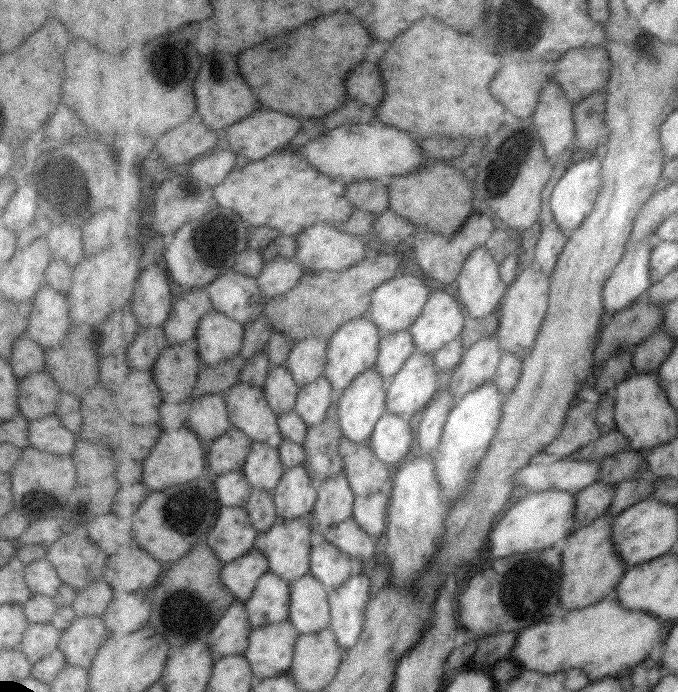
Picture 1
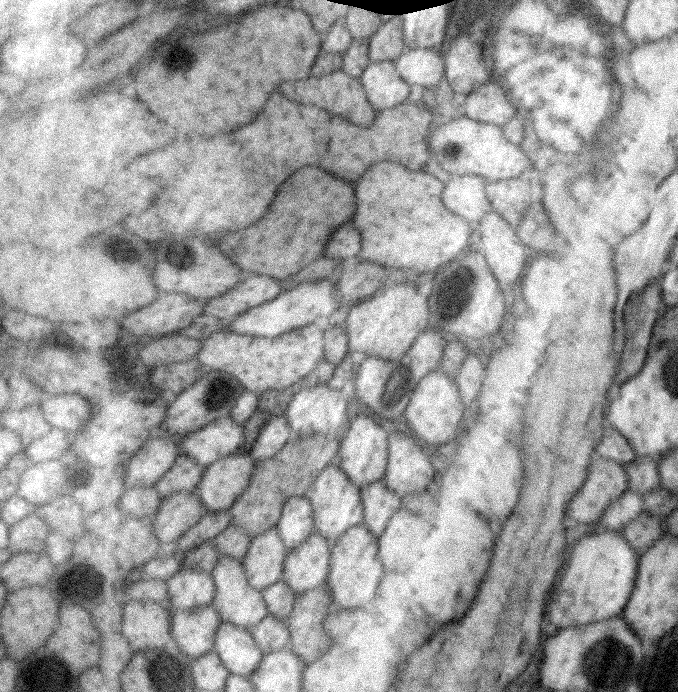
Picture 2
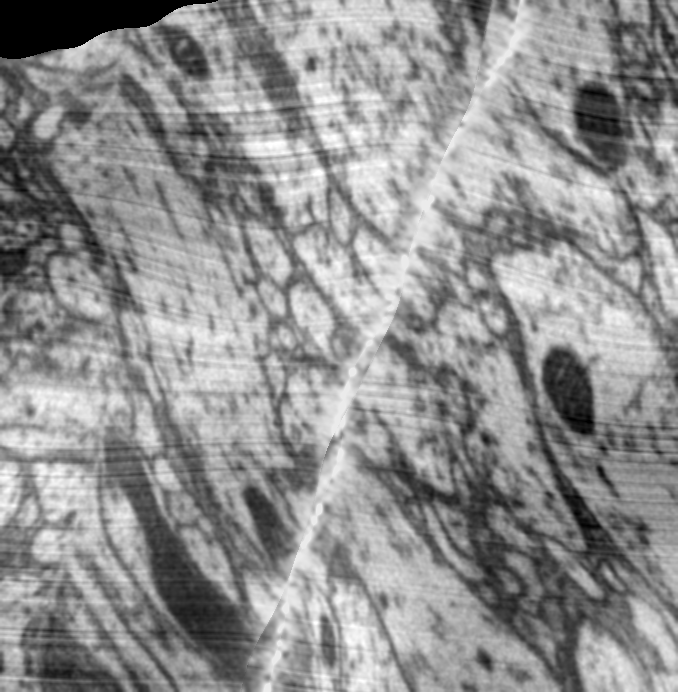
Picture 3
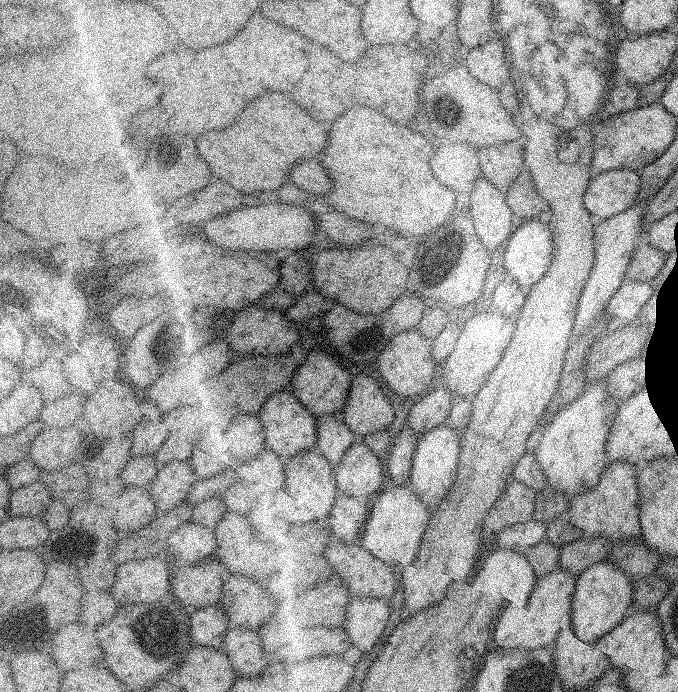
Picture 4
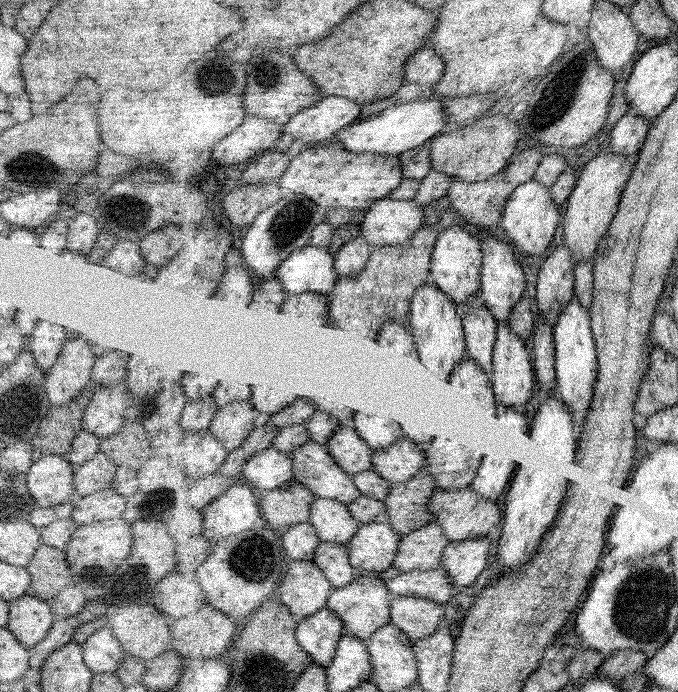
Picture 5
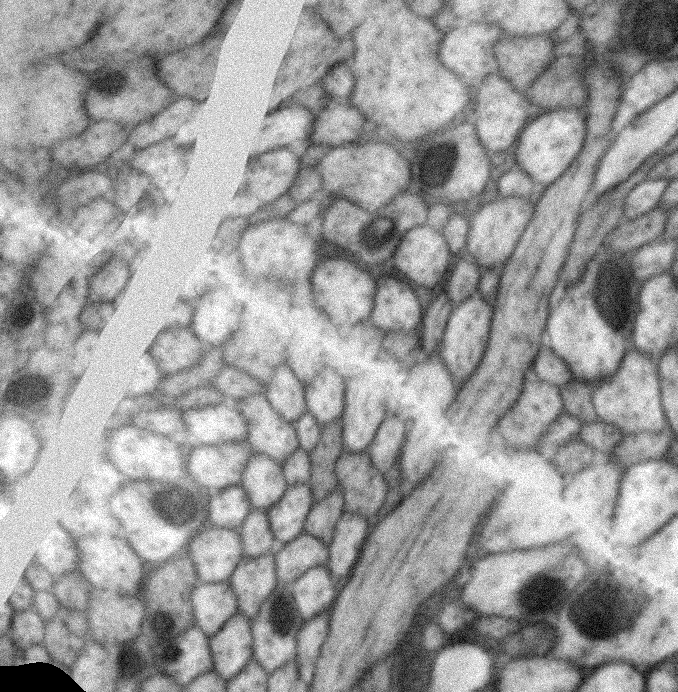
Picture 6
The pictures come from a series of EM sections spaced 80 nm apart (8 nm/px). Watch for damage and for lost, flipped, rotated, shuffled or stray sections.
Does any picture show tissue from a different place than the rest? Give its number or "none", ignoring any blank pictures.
3

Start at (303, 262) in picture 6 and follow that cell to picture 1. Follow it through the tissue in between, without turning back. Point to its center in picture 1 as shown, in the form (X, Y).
(326, 249)

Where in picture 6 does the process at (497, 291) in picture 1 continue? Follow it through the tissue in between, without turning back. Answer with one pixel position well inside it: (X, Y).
(426, 256)

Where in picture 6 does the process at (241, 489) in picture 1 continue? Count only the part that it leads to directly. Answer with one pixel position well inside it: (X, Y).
(230, 509)

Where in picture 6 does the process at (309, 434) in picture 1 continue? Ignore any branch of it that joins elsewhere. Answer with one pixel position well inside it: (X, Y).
(331, 444)

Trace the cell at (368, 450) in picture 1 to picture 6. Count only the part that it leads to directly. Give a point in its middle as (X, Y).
(362, 488)

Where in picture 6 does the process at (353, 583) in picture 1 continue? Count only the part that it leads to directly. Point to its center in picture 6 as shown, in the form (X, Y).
(311, 636)

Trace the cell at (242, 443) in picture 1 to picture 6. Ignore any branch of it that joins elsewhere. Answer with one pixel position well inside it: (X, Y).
(220, 467)

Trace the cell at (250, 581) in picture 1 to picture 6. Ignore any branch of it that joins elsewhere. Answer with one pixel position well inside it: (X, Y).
(214, 605)

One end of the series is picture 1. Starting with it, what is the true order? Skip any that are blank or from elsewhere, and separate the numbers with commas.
1, 5, 4, 2, 6

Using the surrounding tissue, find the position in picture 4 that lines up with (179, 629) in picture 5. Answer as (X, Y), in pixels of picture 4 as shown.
(72, 681)

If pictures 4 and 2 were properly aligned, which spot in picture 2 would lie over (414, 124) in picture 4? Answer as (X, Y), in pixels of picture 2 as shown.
(424, 168)

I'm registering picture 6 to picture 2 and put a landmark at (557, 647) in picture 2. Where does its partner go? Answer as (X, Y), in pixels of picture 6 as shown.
(481, 572)

